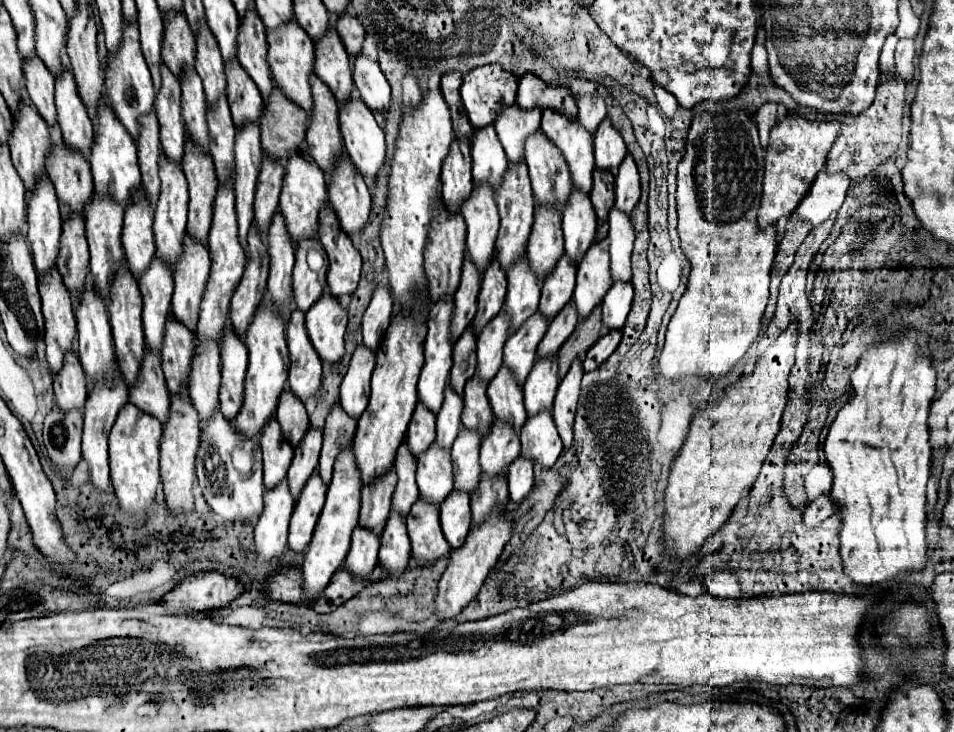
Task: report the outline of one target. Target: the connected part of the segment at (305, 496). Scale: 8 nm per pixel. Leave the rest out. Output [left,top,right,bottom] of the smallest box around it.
[289,472,327,552]

